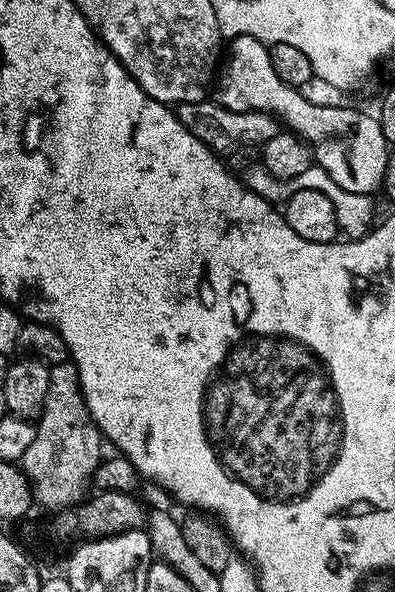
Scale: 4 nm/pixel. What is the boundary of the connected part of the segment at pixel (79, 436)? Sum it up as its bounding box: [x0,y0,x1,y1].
[20,362,102,512]

